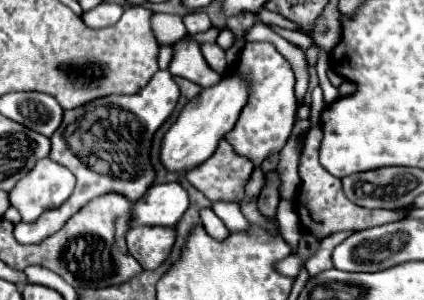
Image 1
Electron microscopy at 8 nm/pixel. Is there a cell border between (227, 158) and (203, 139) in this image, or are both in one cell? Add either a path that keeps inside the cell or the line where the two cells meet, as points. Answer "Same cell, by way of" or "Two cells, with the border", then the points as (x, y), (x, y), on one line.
Two cells, with the border (185, 175), (199, 167), (201, 163), (207, 161), (209, 157), (212, 157), (219, 146), (219, 141), (225, 138)

